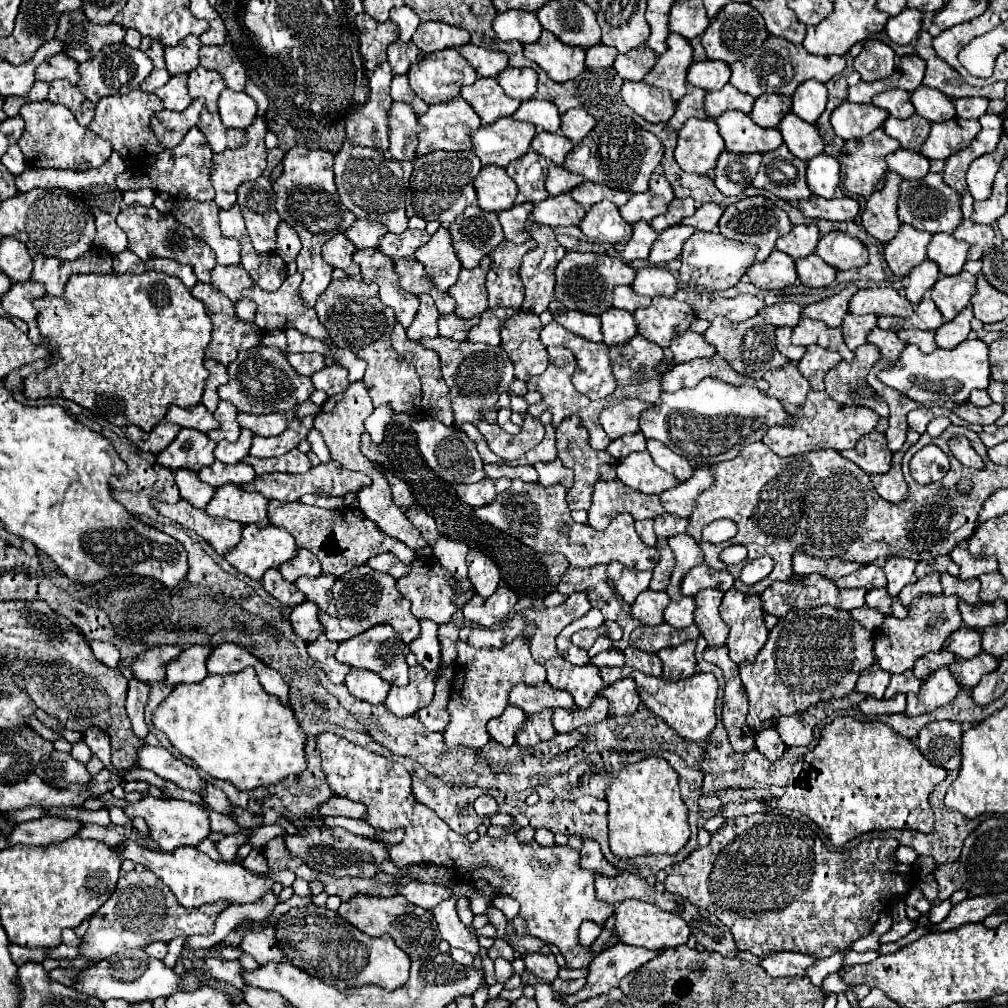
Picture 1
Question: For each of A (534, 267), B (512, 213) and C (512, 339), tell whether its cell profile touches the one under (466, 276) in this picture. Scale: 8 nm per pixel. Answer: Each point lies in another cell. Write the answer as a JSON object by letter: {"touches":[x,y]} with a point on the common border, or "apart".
{"A":"apart","B":"apart","C":"apart"}

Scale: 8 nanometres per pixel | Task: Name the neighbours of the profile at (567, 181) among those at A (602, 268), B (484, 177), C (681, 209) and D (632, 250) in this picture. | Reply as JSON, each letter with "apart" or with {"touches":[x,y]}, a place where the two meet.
{"A":"apart","B":"apart","C":"apart","D":"apart"}

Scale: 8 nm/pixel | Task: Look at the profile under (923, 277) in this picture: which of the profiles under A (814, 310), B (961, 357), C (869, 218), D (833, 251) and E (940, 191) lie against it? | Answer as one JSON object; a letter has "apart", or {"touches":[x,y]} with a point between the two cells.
{"A":"apart","B":"apart","C":"apart","D":"apart","E":"apart"}

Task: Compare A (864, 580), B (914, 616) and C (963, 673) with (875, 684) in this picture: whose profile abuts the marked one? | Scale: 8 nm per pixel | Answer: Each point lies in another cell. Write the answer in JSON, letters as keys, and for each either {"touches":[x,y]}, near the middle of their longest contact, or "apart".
{"A":"apart","B":{"touches":[882,669]},"C":"apart"}

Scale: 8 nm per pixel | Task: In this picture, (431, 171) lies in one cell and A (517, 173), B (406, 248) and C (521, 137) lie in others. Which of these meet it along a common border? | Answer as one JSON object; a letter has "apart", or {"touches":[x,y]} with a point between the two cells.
{"A":"apart","B":{"touches":[416,228]},"C":{"touches":[477,157]}}

